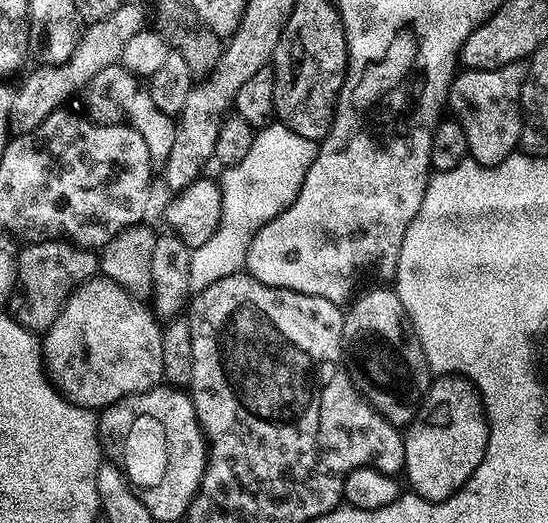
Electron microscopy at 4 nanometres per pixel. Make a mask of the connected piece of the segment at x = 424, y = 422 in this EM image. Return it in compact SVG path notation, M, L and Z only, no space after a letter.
M441 375L433 378L432 385L420 402L418 413L403 432L404 437L404 469L403 478L408 478L411 494L417 499L425 499L431 503L441 503L456 494L472 477L474 469L482 461L488 444L488 418L484 412L484 402L468 379L460 375Z

